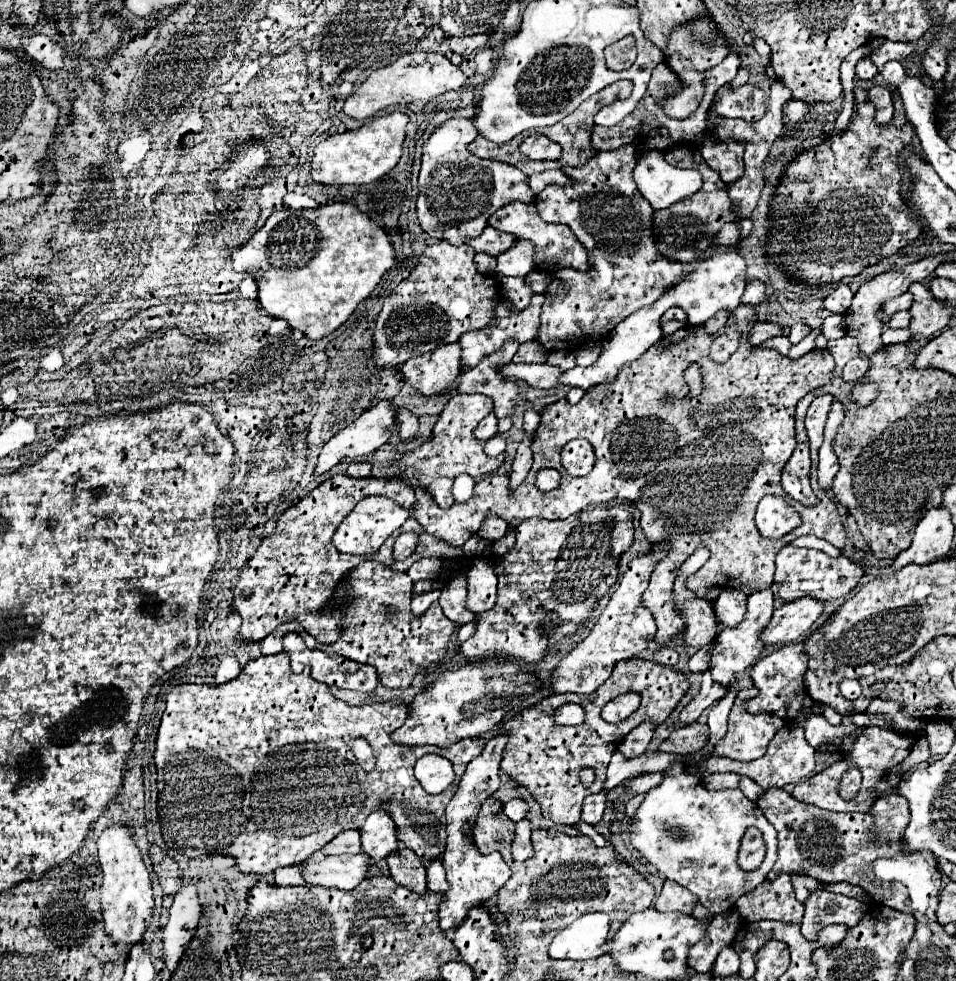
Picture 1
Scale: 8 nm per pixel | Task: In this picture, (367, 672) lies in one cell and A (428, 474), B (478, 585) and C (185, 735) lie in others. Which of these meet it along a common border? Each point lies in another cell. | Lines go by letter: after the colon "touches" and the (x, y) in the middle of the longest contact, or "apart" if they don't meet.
A: apart
B: apart
C: touches (303, 670)

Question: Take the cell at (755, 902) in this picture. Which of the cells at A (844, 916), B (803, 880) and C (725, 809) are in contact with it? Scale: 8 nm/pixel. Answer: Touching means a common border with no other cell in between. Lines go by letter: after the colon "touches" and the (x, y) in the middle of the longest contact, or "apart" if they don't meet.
A: touches (803, 913)
B: touches (794, 891)
C: touches (749, 891)

